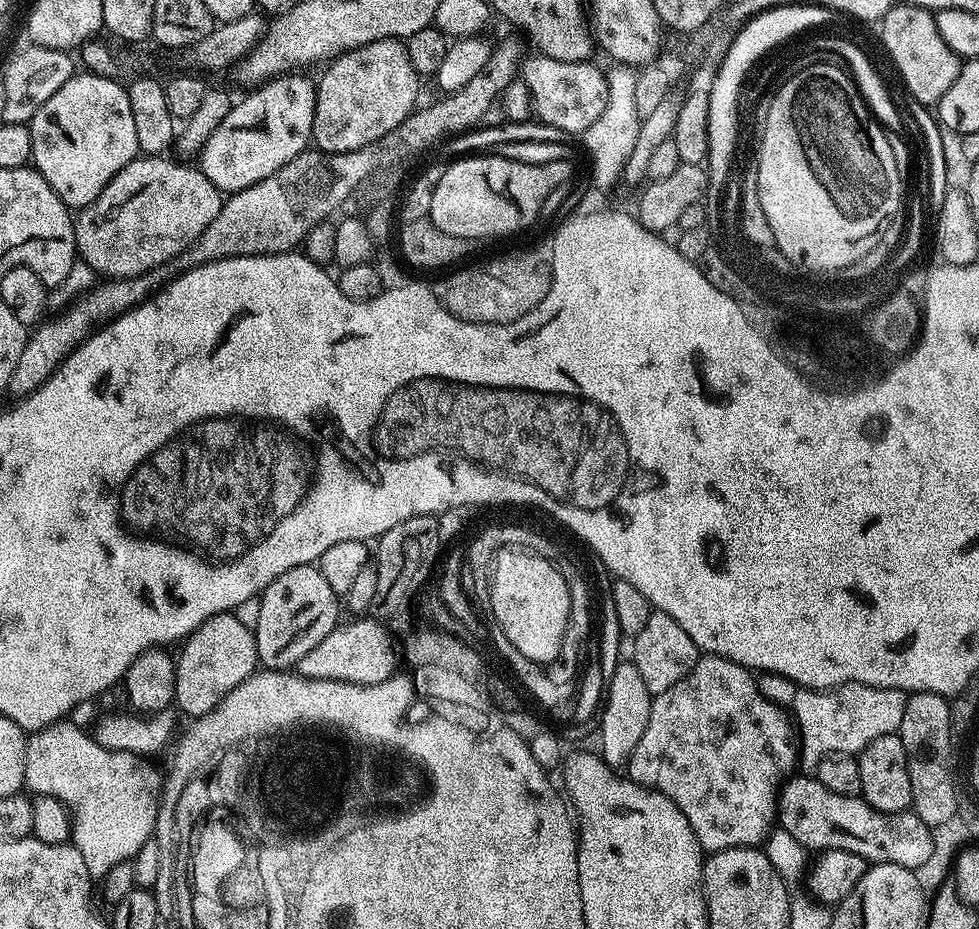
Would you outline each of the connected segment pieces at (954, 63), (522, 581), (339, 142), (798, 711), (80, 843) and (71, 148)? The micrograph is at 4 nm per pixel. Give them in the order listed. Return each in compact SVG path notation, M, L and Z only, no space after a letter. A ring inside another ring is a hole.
M910 2L893 3L884 19L879 21L878 28L880 28L879 42L887 42L896 60L899 60L900 67L904 68L912 90L920 96L920 99L934 100L946 94L946 90L950 90L954 78L958 78L962 60L942 38L933 13L929 9L919 8Z
M517 547L497 553L492 566L490 604L495 627L506 634L519 653L541 666L558 658L572 603L563 574L546 557Z
M403 39L379 40L358 46L336 57L327 65L316 84L316 105L312 144L321 152L353 152L373 147L375 140L383 141L389 131L398 126L417 107L422 77L410 62L407 43Z
M844 683L820 691L799 687L792 705L792 716L798 731L801 767L805 771L814 772L825 756L839 753L854 756L874 738L895 735L902 724L907 699L907 693L901 689L868 687L864 683Z
M57 722L40 729L38 732L31 733L28 736L28 749L26 750L26 778L25 785L32 792L39 795L50 795L61 801L68 810L71 817L71 843L82 854L82 862L86 862L86 870L94 878L102 878L110 870L114 870L114 866L119 864L127 864L132 857L138 854L138 850L142 850L144 843L153 839L156 830L156 819L158 818L158 806L160 805L160 792L162 789L162 772L155 768L149 757L139 756L133 752L119 752L118 750L110 750L106 746L102 746L97 742L95 735L83 732L76 724L68 724L69 722Z
M73 74L62 90L54 90L42 102L30 121L31 163L69 210L94 203L114 174L140 152L127 87L115 84L111 75L85 75Z

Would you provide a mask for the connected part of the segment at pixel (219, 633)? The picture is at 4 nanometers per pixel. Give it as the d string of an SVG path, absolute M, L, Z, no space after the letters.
M220 612L216 616L211 616L202 626L198 626L191 632L186 639L179 645L180 656L175 657L176 662L176 699L175 707L188 715L188 718L195 718L202 714L210 714L234 686L246 682L252 673L257 671L260 655L256 649L256 634L253 629L242 626L238 618L232 612Z

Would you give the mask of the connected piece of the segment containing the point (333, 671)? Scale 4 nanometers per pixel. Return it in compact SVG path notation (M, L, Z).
M352 618L349 624L341 623L314 650L302 654L294 666L295 671L305 678L319 680L345 680L351 684L377 684L389 680L397 671L398 648L392 645L392 636L381 621L371 618Z

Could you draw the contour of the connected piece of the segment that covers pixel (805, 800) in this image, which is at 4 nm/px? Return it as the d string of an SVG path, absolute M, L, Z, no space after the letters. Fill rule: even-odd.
M796 774L785 783L778 801L778 824L803 848L850 850L850 854L858 854L872 864L916 869L930 858L934 850L932 829L912 810L879 812L859 795L834 793L812 774Z

